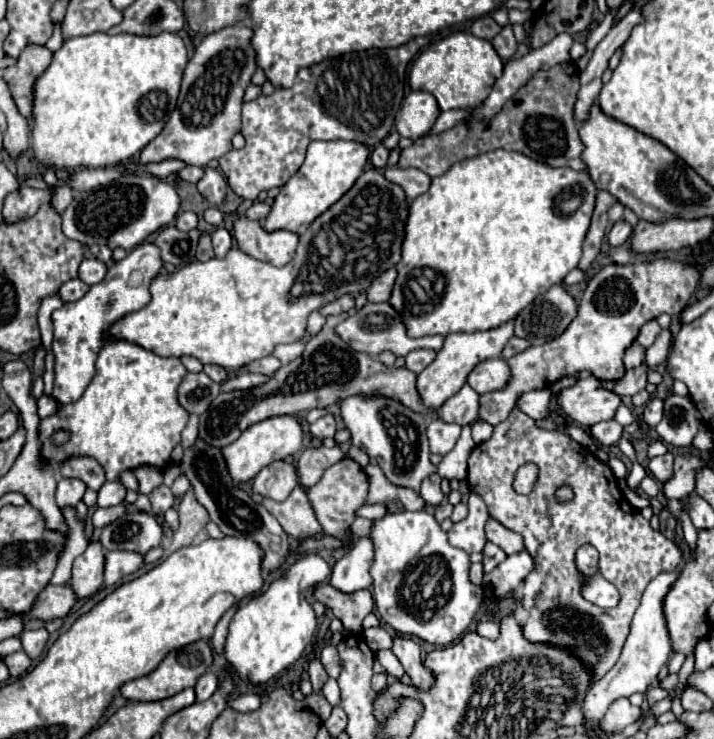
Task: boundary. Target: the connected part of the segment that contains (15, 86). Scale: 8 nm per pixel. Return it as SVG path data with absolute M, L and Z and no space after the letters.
M28 45L18 63L2 71L2 79L8 83L12 99L22 117L32 117L32 101L34 101L34 83L46 71L52 61L52 51L38 45Z

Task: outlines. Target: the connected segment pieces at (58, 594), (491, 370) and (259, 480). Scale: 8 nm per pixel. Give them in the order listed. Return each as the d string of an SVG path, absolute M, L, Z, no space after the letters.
M68 583L66 585L48 585L40 593L40 597L32 605L32 609L24 615L26 615L26 619L50 621L56 617L66 617L74 603L76 603L76 593Z
M502 357L478 363L474 371L468 375L468 385L478 393L500 391L502 387L506 387L508 381L510 381L510 367Z
M274 461L256 475L252 491L260 493L262 497L270 497L274 501L284 501L296 485L298 485L298 475L294 463Z

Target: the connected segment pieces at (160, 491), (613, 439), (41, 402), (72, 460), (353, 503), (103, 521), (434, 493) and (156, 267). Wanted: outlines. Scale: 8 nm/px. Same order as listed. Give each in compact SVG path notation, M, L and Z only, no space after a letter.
M161 484L158 489L154 489L150 493L149 499L152 502L152 513L155 516L163 516L166 509L174 504L174 495L170 487L166 487L165 484Z
M614 419L602 421L602 423L596 423L590 427L590 435L600 445L616 445L622 435L622 425L616 423Z
M42 395L42 397L38 399L38 415L40 415L40 417L48 417L48 415L58 413L58 407L60 407L60 405L58 405L52 397Z
M86 455L68 457L68 459L60 461L58 471L60 471L62 477L78 477L78 479L82 479L94 491L98 491L106 481L106 475L104 475L100 463L96 459L92 459L92 457L86 457Z
M348 457L338 461L330 469L326 469L324 477L314 487L310 487L310 491L308 491L308 499L312 503L312 509L318 517L324 533L332 535L336 539L348 537L352 521L356 519L356 511L362 505L366 505L366 497L368 497L368 477L366 477L364 469Z
M116 505L116 507L108 507L108 509L98 509L92 517L92 523L94 527L106 527L110 525L112 521L116 521L118 517L122 517L126 513L126 505Z
M432 473L432 475L428 475L428 477L422 481L420 495L422 495L422 499L426 501L426 505L430 505L430 507L440 505L440 501L444 499L444 495L442 495L442 491L440 491L440 475L438 475L438 473Z
M142 243L134 247L128 257L116 261L104 281L92 285L90 291L74 301L64 303L60 309L54 311L54 341L52 341L52 355L54 355L54 399L62 405L74 403L82 397L84 389L94 377L94 363L98 351L104 345L104 333L120 321L124 315L140 311L150 301L150 283L160 273L162 259L160 251L152 243Z

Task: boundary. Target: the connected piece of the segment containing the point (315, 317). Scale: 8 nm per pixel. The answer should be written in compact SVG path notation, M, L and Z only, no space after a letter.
M313 311L308 317L307 331L315 336L322 330L325 322L326 318L319 311Z

